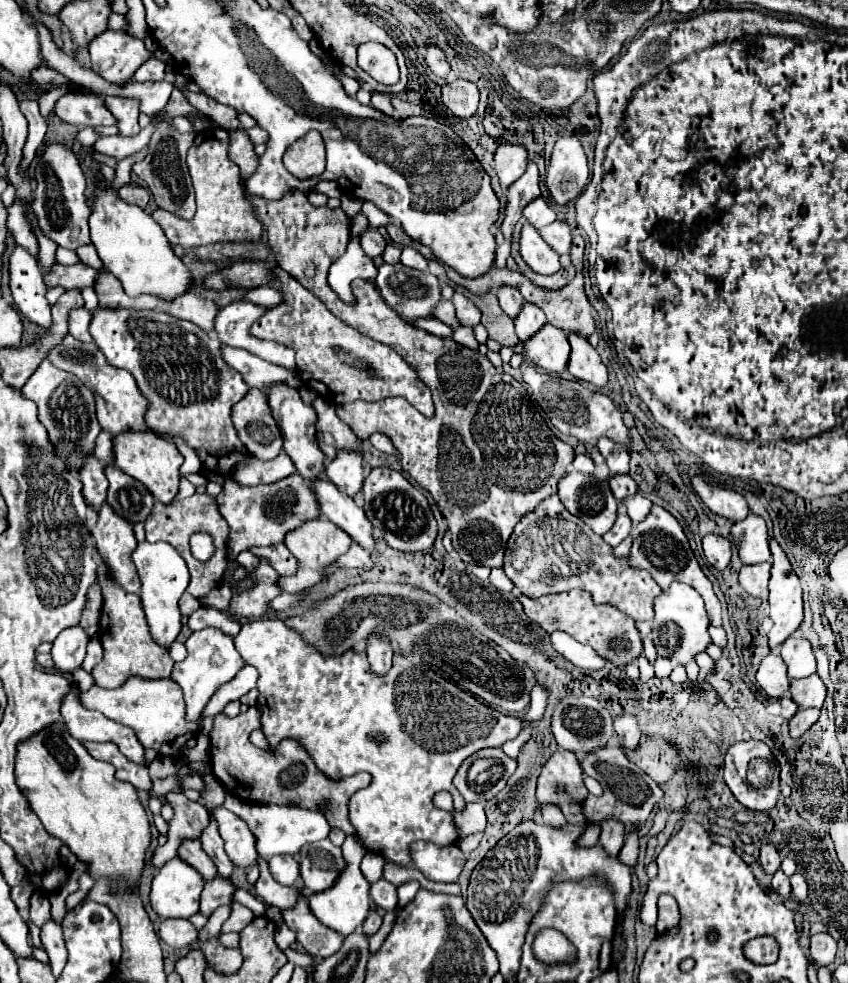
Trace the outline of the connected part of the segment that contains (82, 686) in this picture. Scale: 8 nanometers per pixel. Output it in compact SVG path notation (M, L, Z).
M82 667L72 671L72 679L74 679L74 685L76 685L80 691L86 691L86 689L90 689L90 687L94 685L94 679L92 679L92 675L90 675L88 671L84 671Z

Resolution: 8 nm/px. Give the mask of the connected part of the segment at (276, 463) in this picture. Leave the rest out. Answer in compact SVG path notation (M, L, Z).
M284 450L272 461L249 461L239 465L233 472L234 479L244 486L256 486L259 484L270 484L296 471L292 459Z

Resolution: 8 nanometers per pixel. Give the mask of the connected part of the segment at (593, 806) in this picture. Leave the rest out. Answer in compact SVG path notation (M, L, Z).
M616 743L606 745L606 747L598 749L596 753L584 755L582 767L584 767L586 775L594 777L604 787L602 797L590 795L584 801L584 815L590 823L600 823L602 819L614 819L626 827L626 833L628 833L628 829L632 829L632 825L636 825L636 829L640 829L646 823L648 815L652 813L652 807L664 797L662 787L656 785L656 781L652 781L640 767L636 767Z

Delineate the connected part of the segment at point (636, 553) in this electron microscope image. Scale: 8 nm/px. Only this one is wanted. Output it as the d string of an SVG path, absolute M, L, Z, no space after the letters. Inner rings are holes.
M654 505L650 515L632 529L632 539L634 539L634 543L632 543L632 551L630 551L630 561L632 561L634 567L646 569L662 589L668 589L668 585L674 583L674 581L688 583L690 587L694 587L702 595L702 599L706 603L710 623L714 627L722 625L722 609L720 609L718 597L714 595L712 583L702 573L690 545L688 545L688 539L686 539L684 531L682 531L682 525L664 507Z

